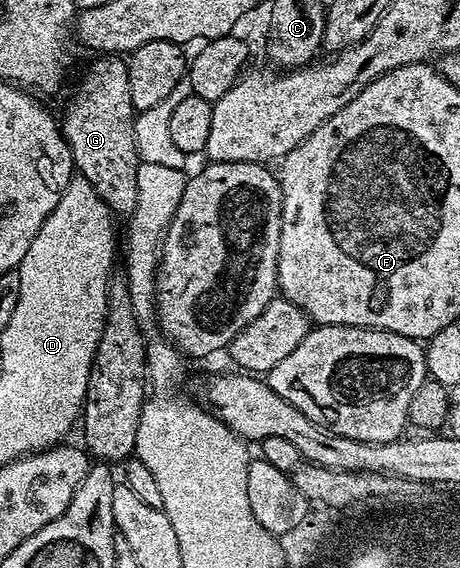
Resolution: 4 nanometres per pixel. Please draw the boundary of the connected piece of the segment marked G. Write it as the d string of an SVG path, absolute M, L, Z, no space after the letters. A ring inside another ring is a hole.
M95 56L87 66L71 103L67 106L67 119L61 129L67 139L75 169L89 180L103 200L107 194L137 194L139 156L134 142L137 111L133 96L129 96L127 62L119 56Z

